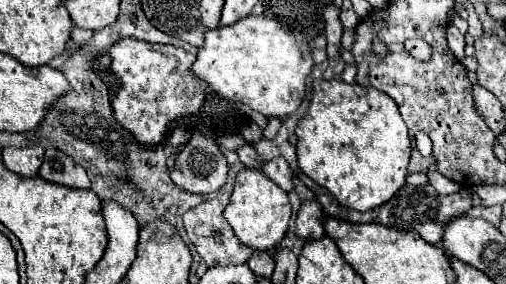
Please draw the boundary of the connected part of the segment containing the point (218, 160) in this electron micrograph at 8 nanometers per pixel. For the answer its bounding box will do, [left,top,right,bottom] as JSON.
[170,135,228,195]

